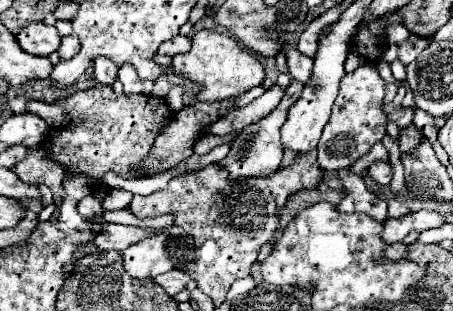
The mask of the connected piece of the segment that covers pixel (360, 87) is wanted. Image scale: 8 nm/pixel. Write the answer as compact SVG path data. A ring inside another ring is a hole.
M360 64L354 72L340 80L340 92L334 102L332 116L318 142L318 164L322 170L338 172L342 168L350 168L356 160L370 152L372 144L382 142L388 124L388 114L384 112L386 86L388 84L380 78L372 64Z

